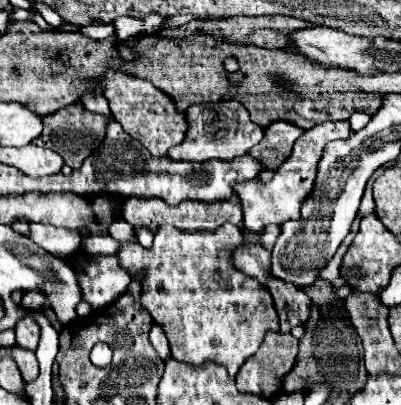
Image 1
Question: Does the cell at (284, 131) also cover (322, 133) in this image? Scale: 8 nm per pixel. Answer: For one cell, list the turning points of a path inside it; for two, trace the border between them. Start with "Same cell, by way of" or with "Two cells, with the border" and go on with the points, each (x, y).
Two cells, with the border (267, 174), (275, 172), (289, 158), (295, 142), (304, 131)

